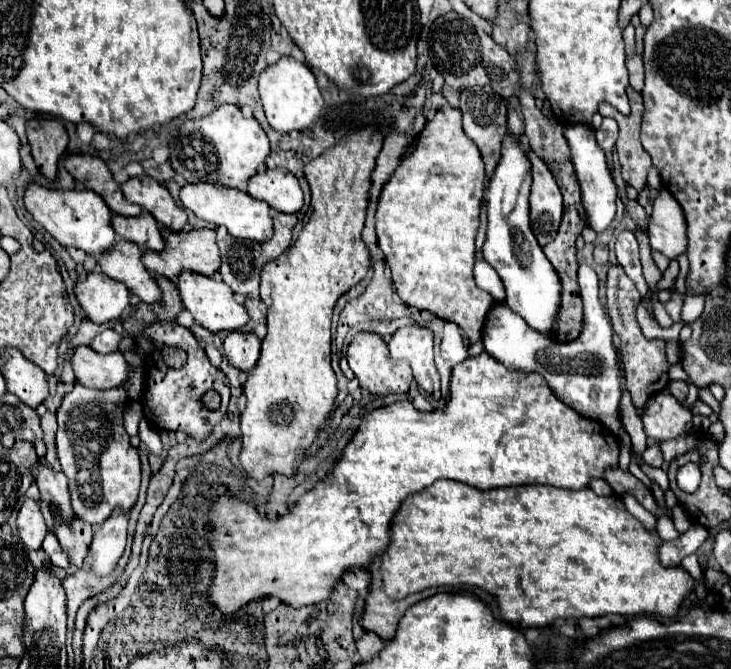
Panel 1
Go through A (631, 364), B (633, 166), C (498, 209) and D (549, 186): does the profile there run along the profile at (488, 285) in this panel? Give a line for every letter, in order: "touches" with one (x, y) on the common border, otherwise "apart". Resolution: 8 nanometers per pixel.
A: apart
B: apart
C: touches (498, 276)
D: apart

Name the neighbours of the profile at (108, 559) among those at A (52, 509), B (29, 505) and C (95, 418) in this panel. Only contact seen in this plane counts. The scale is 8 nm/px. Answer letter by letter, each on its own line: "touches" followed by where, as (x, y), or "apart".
A: apart
B: apart
C: touches (115, 509)

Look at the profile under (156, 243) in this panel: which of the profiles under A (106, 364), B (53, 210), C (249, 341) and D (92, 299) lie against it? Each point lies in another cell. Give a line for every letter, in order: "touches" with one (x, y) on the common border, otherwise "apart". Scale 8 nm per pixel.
A: apart
B: touches (112, 227)
C: apart
D: apart

